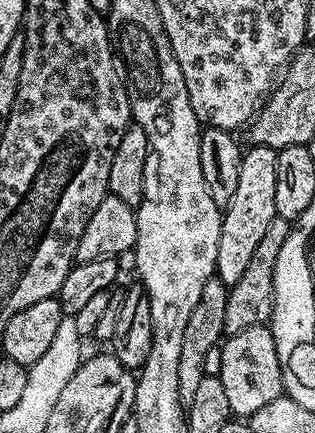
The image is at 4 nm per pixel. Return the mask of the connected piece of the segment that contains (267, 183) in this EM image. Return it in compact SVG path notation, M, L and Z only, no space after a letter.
M253 145L241 154L239 167L239 183L235 187L235 195L231 195L231 203L224 206L221 214L221 230L219 231L219 251L217 252L216 276L226 287L233 285L243 275L244 268L255 252L259 239L271 227L275 211L275 163L277 150L270 145Z

